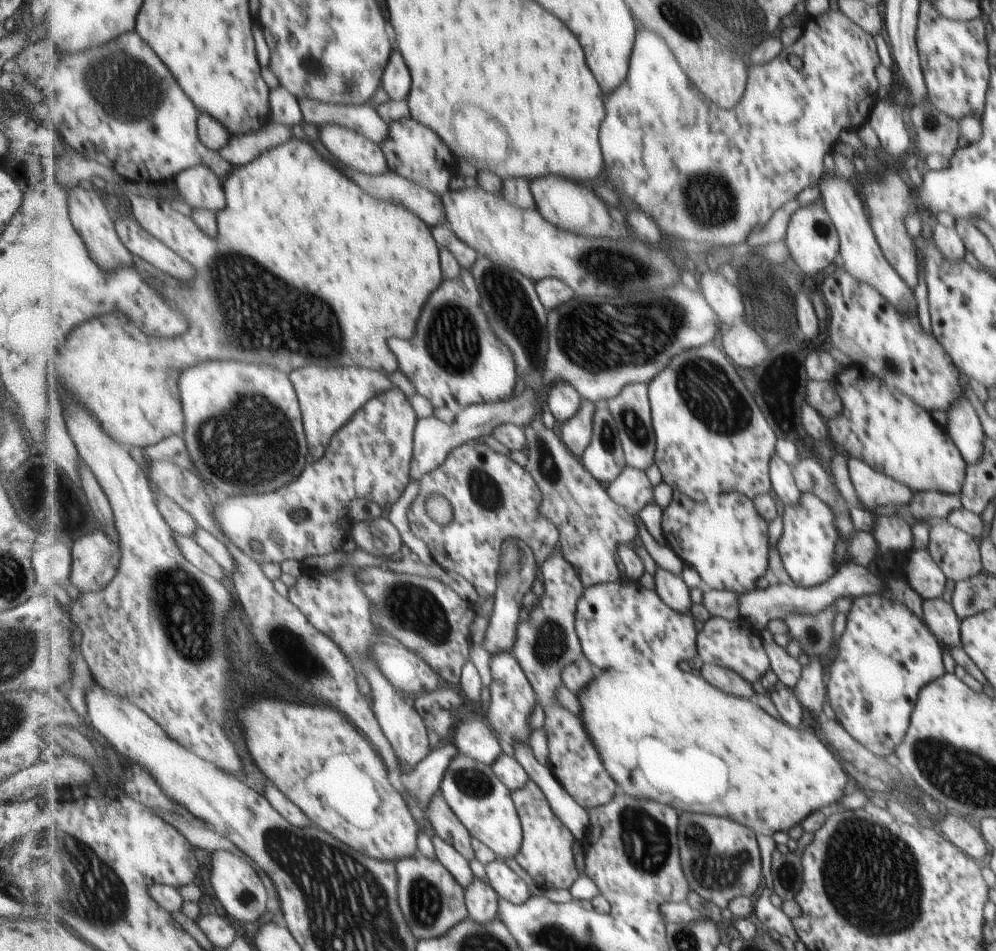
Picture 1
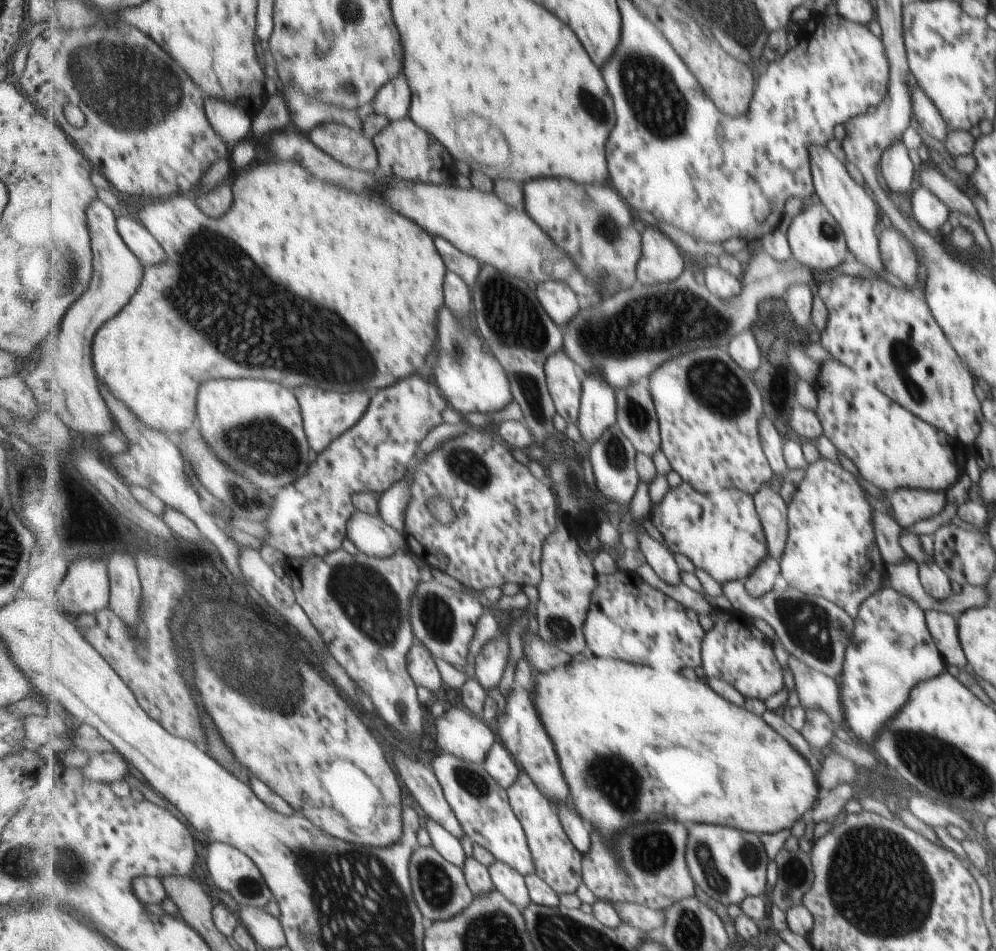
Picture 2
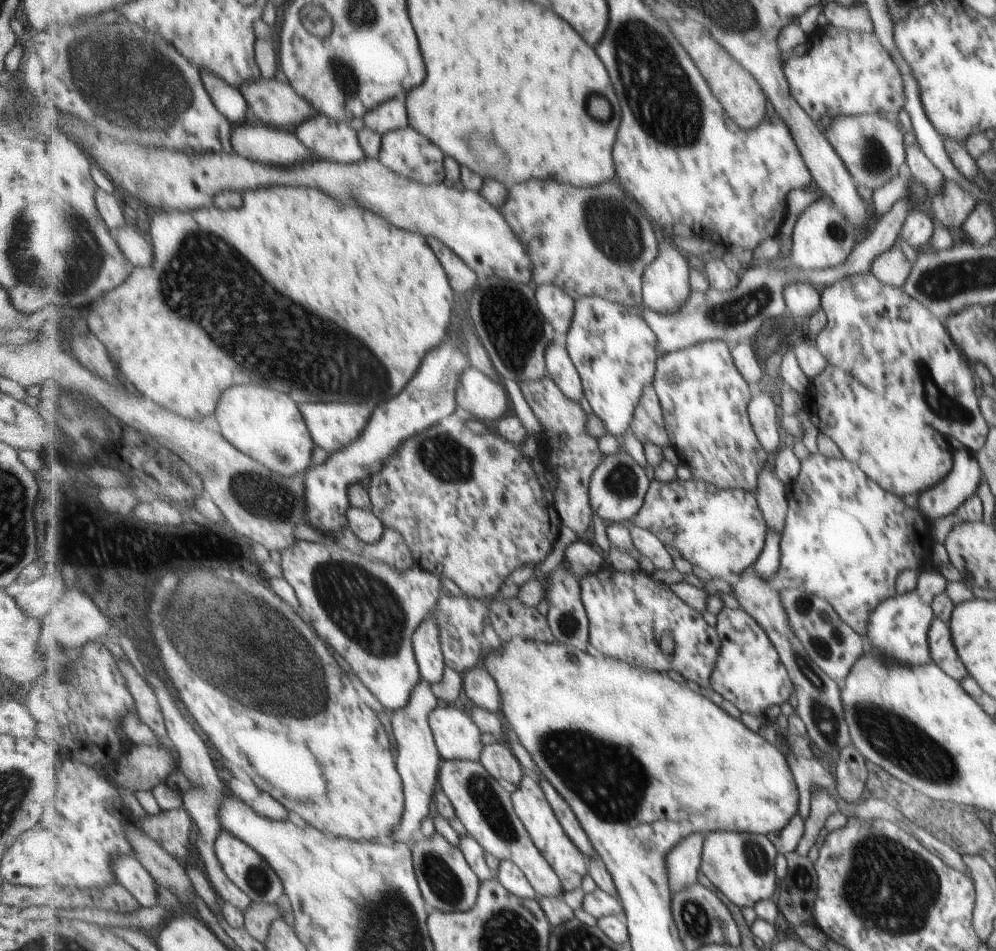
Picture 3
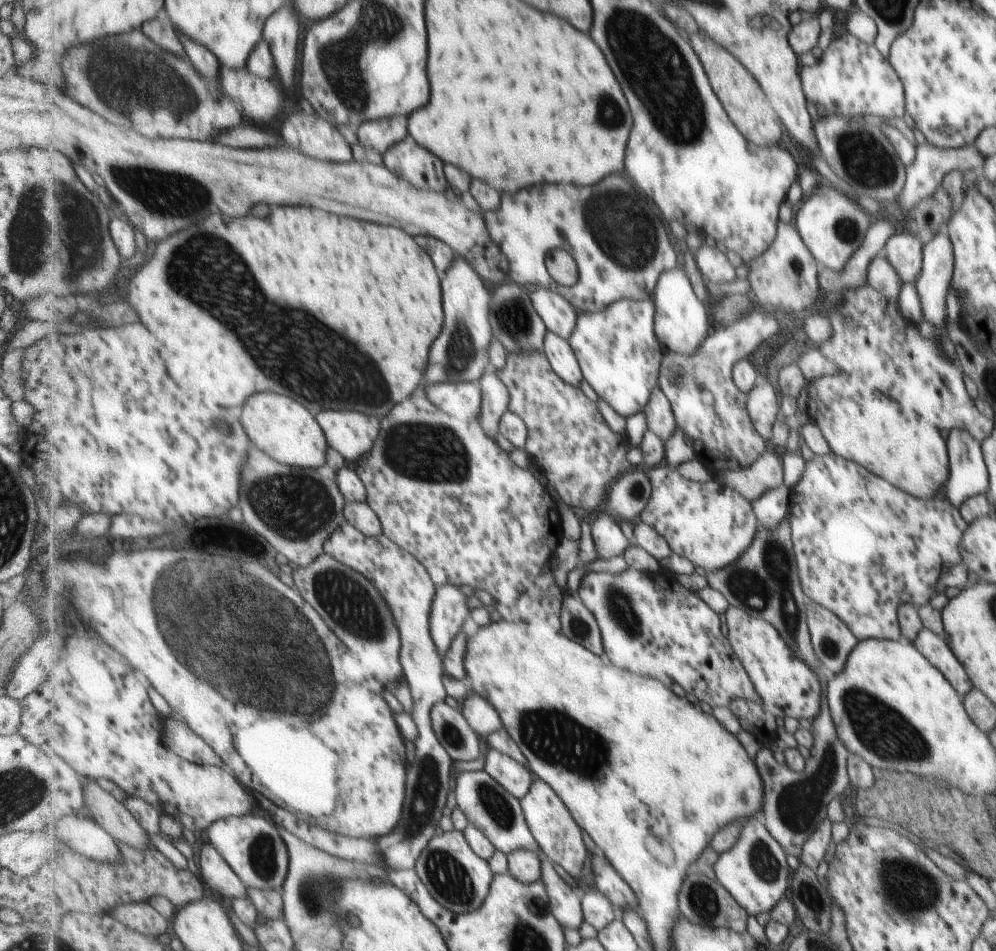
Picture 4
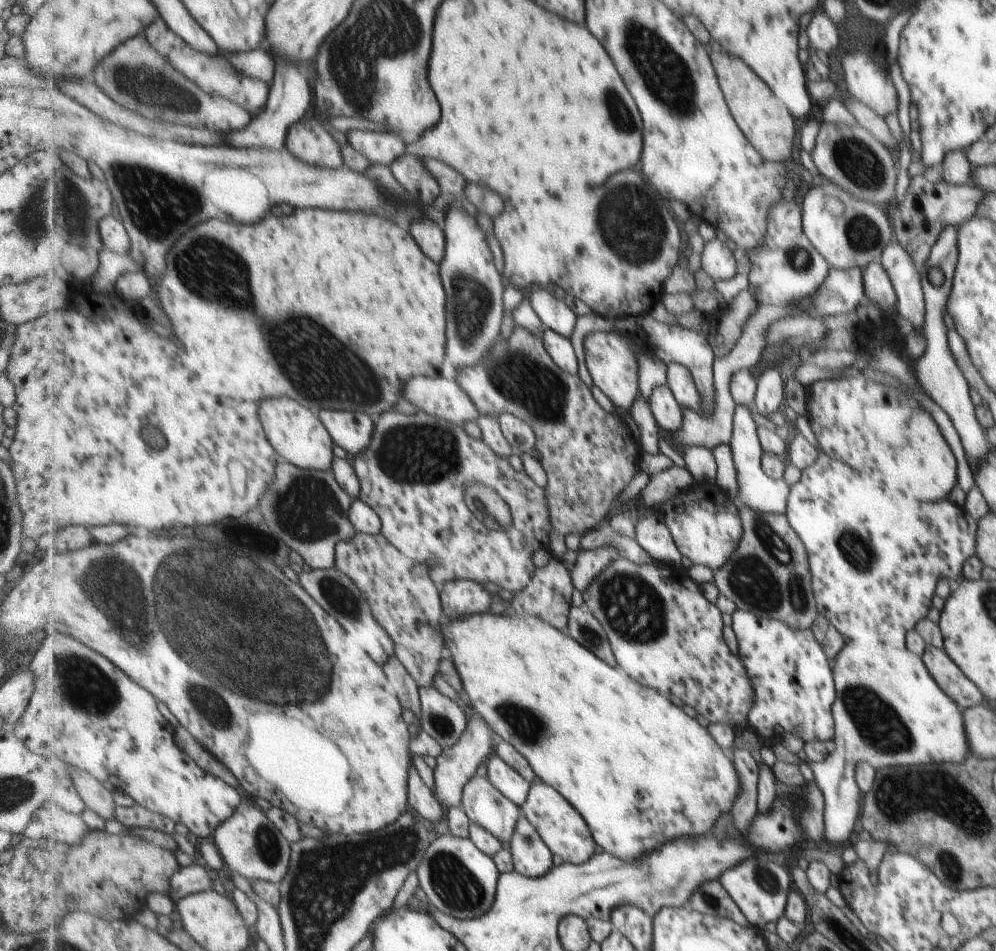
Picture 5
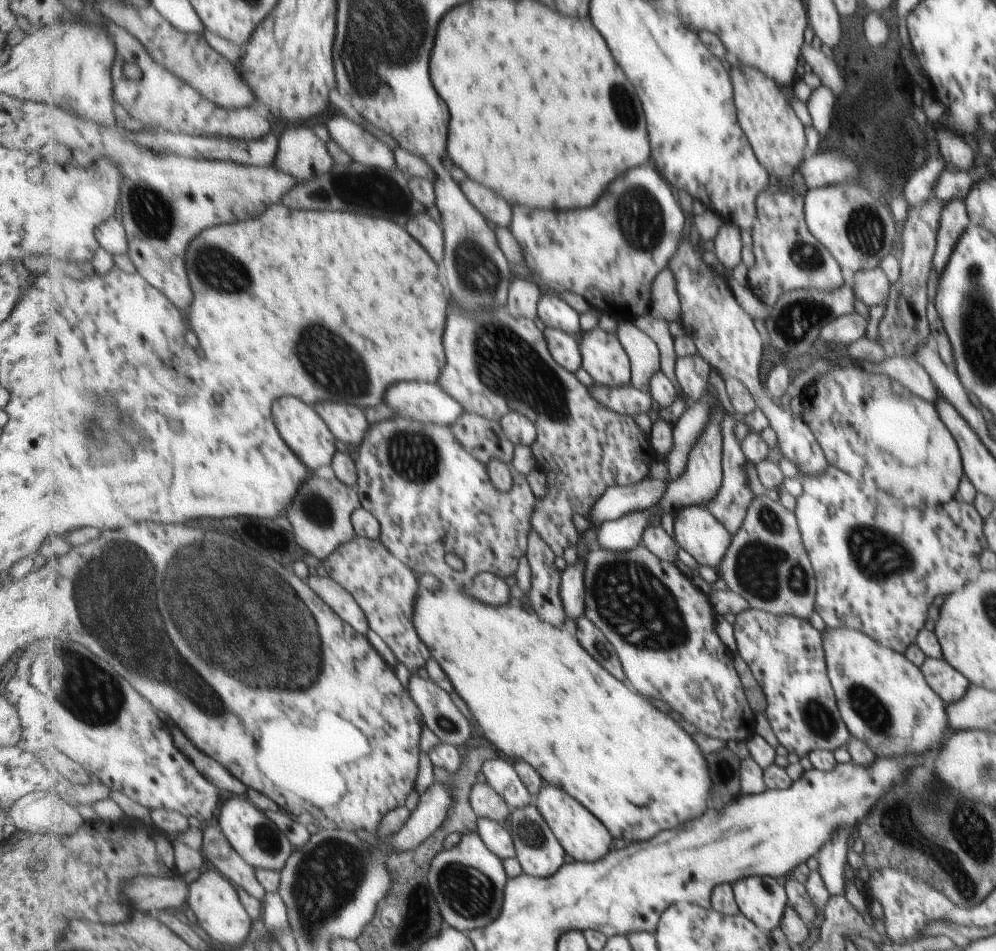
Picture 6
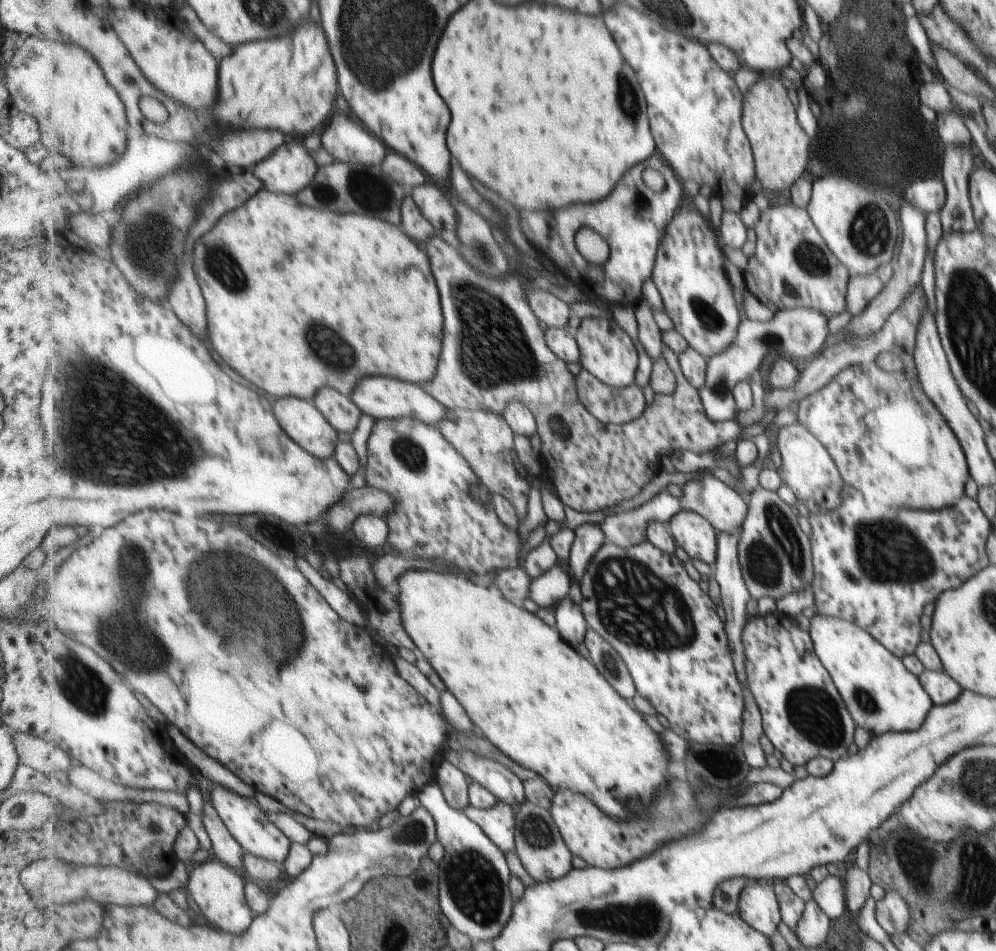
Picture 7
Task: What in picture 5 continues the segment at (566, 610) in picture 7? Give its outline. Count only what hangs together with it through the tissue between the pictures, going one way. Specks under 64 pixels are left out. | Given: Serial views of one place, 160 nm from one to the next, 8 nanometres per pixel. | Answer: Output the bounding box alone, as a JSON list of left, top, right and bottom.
[570,548,619,593]

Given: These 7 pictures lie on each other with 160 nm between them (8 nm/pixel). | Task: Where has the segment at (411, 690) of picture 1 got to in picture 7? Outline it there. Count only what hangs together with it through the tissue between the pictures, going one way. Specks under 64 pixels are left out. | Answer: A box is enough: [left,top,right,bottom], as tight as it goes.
[494,565,531,604]

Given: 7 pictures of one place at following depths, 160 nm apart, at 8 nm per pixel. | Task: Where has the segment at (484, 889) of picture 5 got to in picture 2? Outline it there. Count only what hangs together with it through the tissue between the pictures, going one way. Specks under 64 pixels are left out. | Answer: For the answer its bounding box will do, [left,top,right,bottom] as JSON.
[410,846,476,922]

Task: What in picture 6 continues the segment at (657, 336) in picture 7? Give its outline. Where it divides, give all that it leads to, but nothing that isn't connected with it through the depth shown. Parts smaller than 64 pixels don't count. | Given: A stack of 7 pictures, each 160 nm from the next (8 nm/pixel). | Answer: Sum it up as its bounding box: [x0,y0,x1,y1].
[617,318,661,393]

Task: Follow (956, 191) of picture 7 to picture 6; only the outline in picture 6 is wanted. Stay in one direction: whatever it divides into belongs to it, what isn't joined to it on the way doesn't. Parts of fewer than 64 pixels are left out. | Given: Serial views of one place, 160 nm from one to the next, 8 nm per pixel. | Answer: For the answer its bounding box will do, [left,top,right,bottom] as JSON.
[932,199,968,276]

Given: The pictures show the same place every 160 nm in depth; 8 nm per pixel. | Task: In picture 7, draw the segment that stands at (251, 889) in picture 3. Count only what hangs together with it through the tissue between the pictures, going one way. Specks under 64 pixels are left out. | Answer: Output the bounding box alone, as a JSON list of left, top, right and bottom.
[211,785,290,864]

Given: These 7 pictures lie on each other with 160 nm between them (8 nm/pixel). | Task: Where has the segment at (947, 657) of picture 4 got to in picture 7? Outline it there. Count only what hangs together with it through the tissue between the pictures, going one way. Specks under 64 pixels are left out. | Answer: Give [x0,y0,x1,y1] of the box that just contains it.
[918,671,963,706]

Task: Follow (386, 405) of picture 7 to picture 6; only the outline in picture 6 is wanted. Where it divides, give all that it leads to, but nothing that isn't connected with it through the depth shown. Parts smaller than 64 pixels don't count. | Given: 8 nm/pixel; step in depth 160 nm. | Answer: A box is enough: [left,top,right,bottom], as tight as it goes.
[383,382,465,427]

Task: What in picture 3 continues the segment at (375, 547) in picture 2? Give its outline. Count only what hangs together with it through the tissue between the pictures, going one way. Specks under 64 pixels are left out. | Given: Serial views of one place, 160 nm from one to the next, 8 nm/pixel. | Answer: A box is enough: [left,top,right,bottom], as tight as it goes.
[347,505,387,544]

